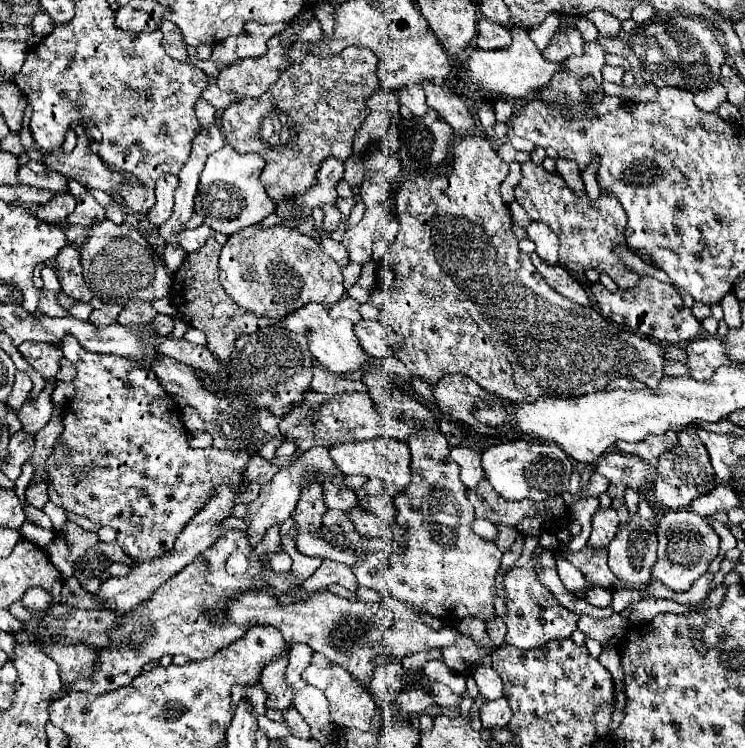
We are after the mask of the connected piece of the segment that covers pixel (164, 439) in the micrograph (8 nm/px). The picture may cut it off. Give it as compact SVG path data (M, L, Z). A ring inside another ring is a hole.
M65 336L61 340L61 348L65 358L77 368L77 376L73 380L75 396L71 398L71 404L63 414L63 446L73 452L69 456L69 464L75 464L75 468L79 464L95 464L95 472L71 484L67 466L59 466L59 444L55 444L55 452L47 460L51 486L59 494L65 510L87 516L101 526L111 526L117 534L119 546L137 564L159 558L173 546L183 526L217 494L217 488L221 484L229 488L239 486L239 472L243 470L243 464L247 464L249 454L223 452L215 448L191 448L187 442L187 428L180 422L177 417L179 413L173 408L177 406L162 388L157 376L141 364L129 358L119 358L115 354L87 352L75 340L75 336Z

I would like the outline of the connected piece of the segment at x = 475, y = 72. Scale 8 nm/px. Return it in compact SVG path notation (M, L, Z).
M517 28L511 32L513 44L501 50L481 50L475 48L467 60L467 70L475 84L481 84L485 90L493 92L497 100L505 98L525 98L529 92L547 88L553 74L563 70L561 64L553 64L543 58L541 50L531 42L527 32L523 28Z

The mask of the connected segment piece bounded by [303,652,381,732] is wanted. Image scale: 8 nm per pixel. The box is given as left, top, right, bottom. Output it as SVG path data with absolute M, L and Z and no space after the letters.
M313 654L311 666L303 672L303 680L311 686L317 686L325 692L327 700L329 700L329 714L331 714L331 724L335 728L341 730L365 730L365 732L377 732L381 726L381 718L375 710L375 702L371 698L371 694L367 692L367 688L363 688L343 666L333 664L331 660L327 660L323 654Z

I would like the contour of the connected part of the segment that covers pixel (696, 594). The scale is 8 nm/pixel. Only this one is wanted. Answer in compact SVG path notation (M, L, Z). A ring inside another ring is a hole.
M703 574L703 576L693 584L693 588L691 588L689 592L685 592L685 594L671 592L671 594L669 594L669 598L671 598L671 600L675 600L675 602L679 602L679 604L697 604L699 600L703 600L703 598L707 596L711 580L713 580L713 576L711 576L711 574Z

